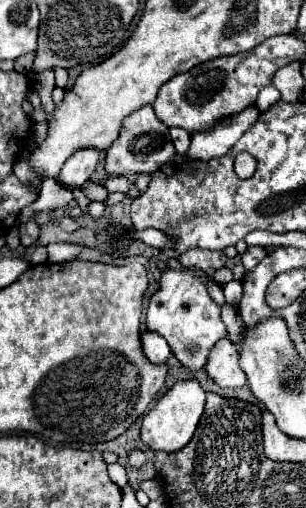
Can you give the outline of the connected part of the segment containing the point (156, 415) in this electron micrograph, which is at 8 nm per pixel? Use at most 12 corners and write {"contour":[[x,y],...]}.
{"contour":[[174,383],[144,415],[142,443],[180,451],[194,435],[206,393]]}

